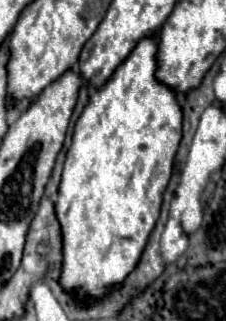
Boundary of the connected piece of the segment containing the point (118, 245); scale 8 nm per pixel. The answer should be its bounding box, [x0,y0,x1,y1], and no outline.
[55,37,181,297]

